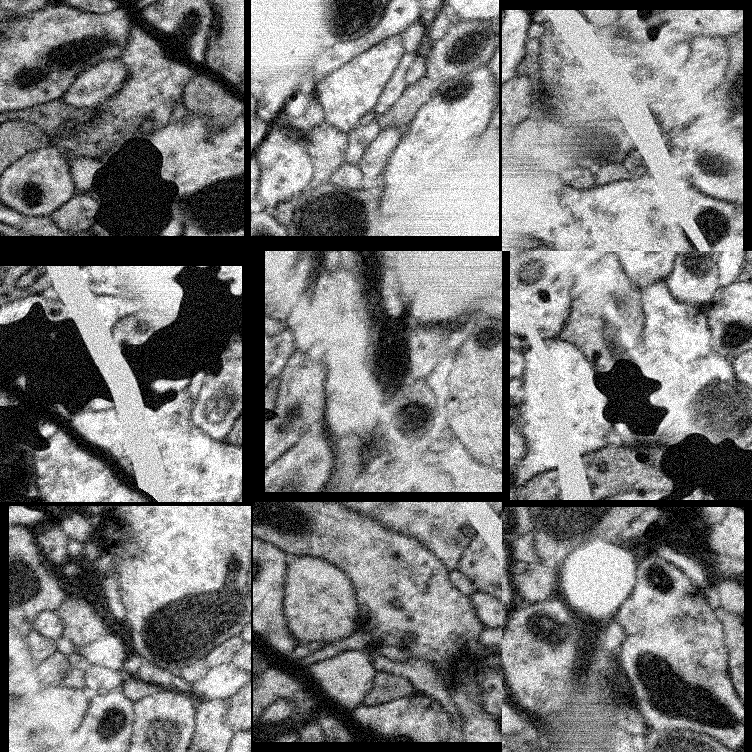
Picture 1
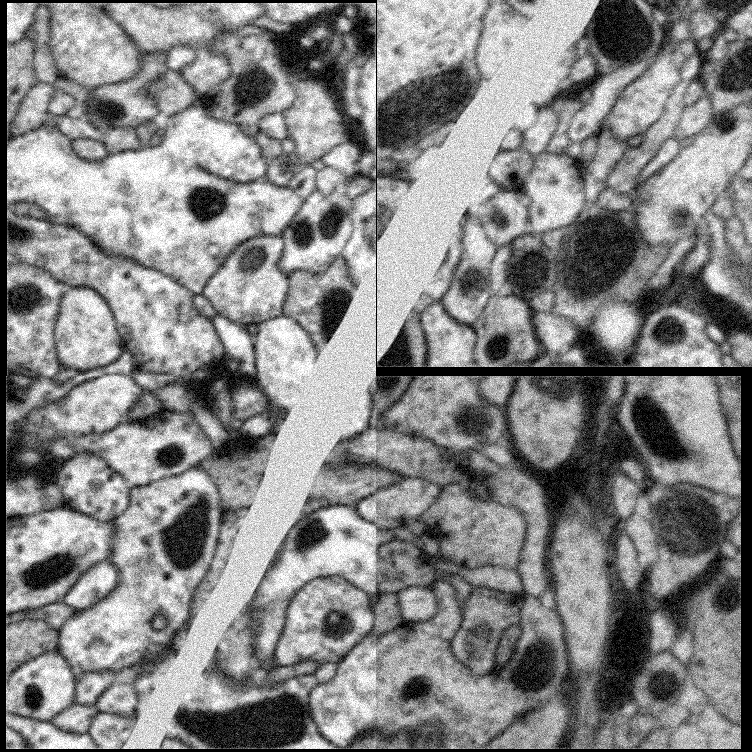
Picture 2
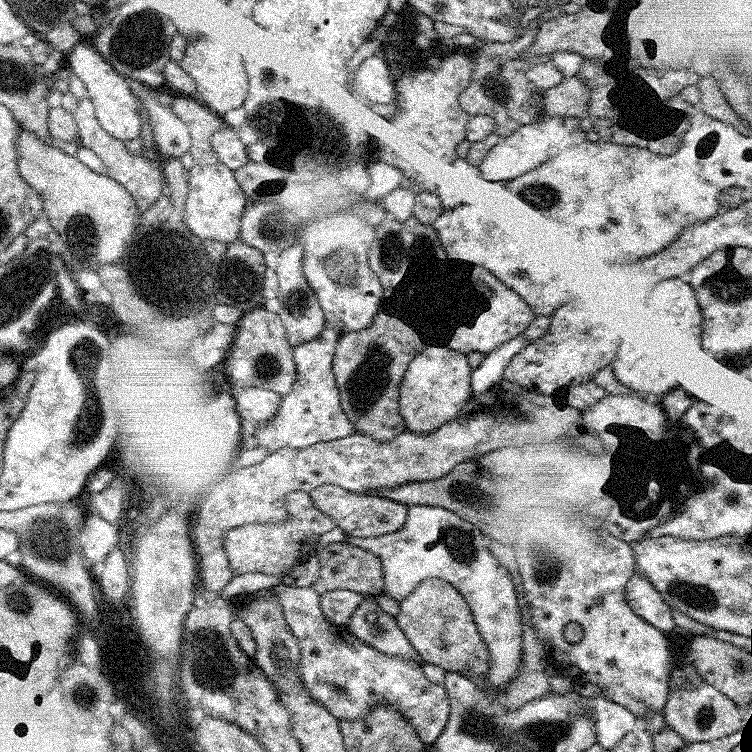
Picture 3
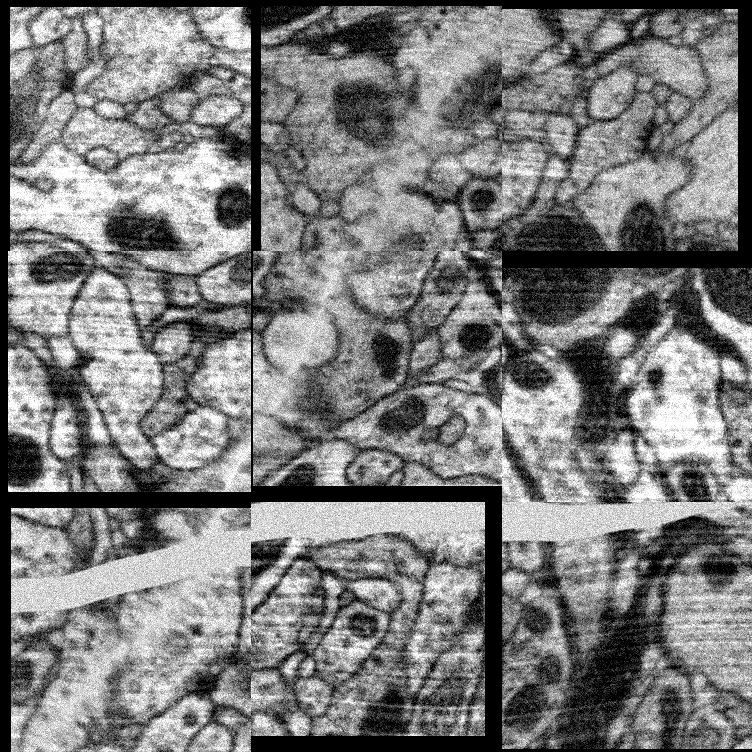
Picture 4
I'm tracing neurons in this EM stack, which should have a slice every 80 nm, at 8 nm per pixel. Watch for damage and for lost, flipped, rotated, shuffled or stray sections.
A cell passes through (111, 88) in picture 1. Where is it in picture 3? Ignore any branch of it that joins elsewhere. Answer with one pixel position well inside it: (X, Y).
(643, 602)

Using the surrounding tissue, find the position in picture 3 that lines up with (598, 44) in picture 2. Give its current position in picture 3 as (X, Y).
(165, 55)

